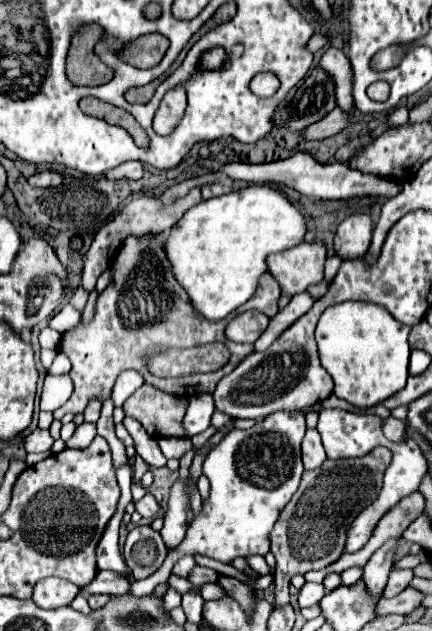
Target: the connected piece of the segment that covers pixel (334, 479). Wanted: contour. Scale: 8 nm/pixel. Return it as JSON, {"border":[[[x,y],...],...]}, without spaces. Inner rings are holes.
{"border":[[[374,448],[368,456],[350,458],[348,462],[326,460],[320,468],[304,472],[300,488],[282,510],[274,530],[270,532],[272,554],[276,559],[274,606],[290,602],[288,582],[292,576],[326,568],[344,554],[346,530],[350,528],[358,512],[362,512],[362,508],[370,506],[376,500],[390,462],[392,454],[386,448]]]}

